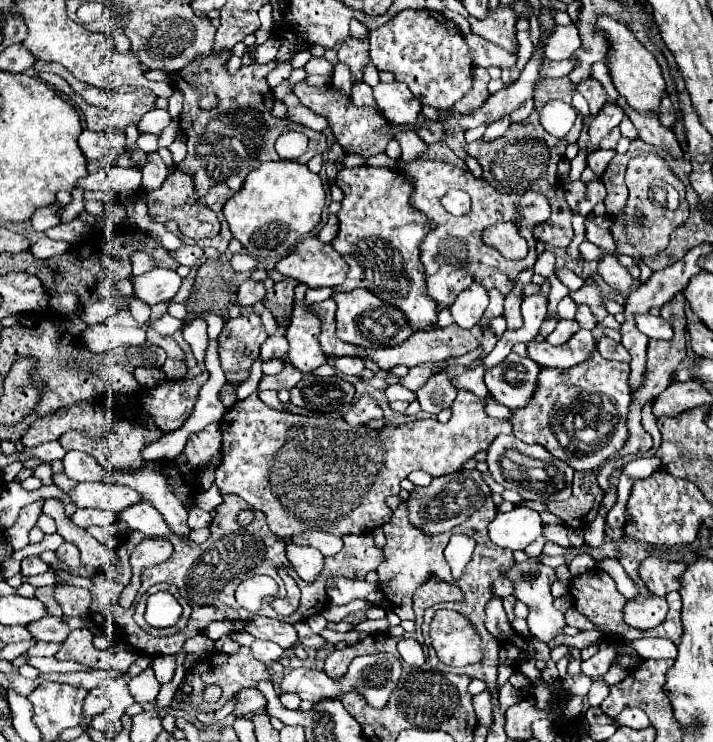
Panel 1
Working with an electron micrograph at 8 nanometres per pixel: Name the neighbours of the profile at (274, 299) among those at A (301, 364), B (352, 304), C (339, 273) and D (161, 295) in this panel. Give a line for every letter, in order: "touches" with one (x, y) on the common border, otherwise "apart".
A: touches (293, 300)
B: apart
C: touches (292, 277)
D: apart

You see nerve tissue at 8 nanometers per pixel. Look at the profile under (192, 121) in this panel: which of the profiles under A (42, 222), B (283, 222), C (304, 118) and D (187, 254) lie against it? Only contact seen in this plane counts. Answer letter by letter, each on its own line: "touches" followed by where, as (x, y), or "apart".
A: apart
B: touches (239, 191)
C: touches (301, 125)
D: touches (196, 245)

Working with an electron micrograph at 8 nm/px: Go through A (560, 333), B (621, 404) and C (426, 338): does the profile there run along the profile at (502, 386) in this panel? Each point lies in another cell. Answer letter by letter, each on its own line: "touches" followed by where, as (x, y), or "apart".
A: apart
B: touches (532, 392)
C: apart

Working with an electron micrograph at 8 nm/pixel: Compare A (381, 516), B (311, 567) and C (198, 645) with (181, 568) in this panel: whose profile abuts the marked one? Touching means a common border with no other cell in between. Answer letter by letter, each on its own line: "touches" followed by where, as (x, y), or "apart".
A: touches (267, 525)
B: touches (284, 551)
C: touches (188, 638)

